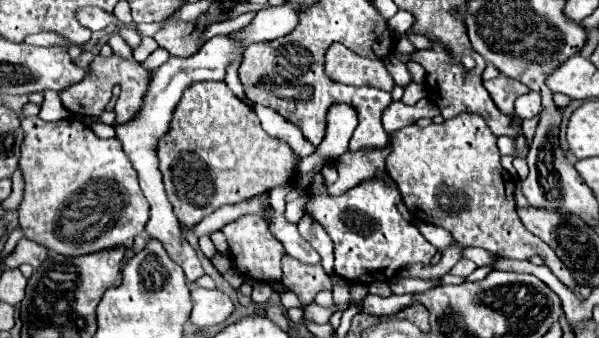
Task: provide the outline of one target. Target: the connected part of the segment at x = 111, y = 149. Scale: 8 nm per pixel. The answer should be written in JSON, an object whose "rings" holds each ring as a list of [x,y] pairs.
{"rings":[[[30,116],[22,120],[22,126],[26,138],[20,168],[26,188],[18,214],[24,236],[72,258],[120,246],[132,248],[134,236],[144,232],[150,208],[120,140],[98,138],[78,118],[44,122]]]}

